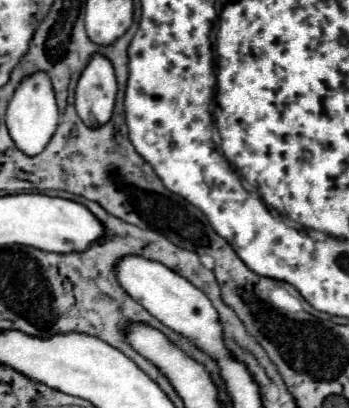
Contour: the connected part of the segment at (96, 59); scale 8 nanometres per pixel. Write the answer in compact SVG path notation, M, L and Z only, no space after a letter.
M94 54L76 86L76 112L86 126L102 126L110 120L118 92L114 66L106 56Z

